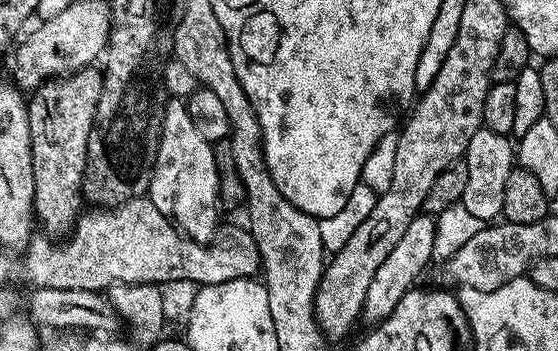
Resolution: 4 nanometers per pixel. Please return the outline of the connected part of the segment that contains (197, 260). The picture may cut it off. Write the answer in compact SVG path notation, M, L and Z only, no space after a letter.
M148 196L136 197L127 203L116 207L93 207L88 210L90 213L82 212L78 216L77 224L73 226L72 233L68 234L64 239L54 243L48 236L37 235L29 242L29 248L24 250L21 261L21 277L25 281L30 281L30 286L39 289L66 289L67 291L108 291L112 285L122 285L123 283L147 283L148 285L168 286L168 281L194 281L194 286L202 285L218 285L219 283L227 283L234 281L240 277L256 278L262 272L263 262L259 255L259 247L255 243L253 236L249 234L248 228L229 229L218 232L213 240L208 243L192 241L190 237L186 237L168 217L163 215L163 211L159 211L159 207L155 207L155 203L149 201Z

